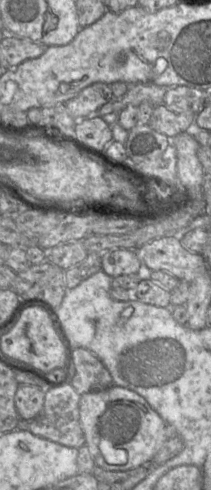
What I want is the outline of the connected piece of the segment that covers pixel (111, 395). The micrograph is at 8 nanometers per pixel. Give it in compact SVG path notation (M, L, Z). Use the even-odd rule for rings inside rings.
M120 386L82 394L79 415L85 444L96 465L107 470L124 471L148 465L168 439L164 419L141 395ZM105 450L111 455L111 463L105 460Z

